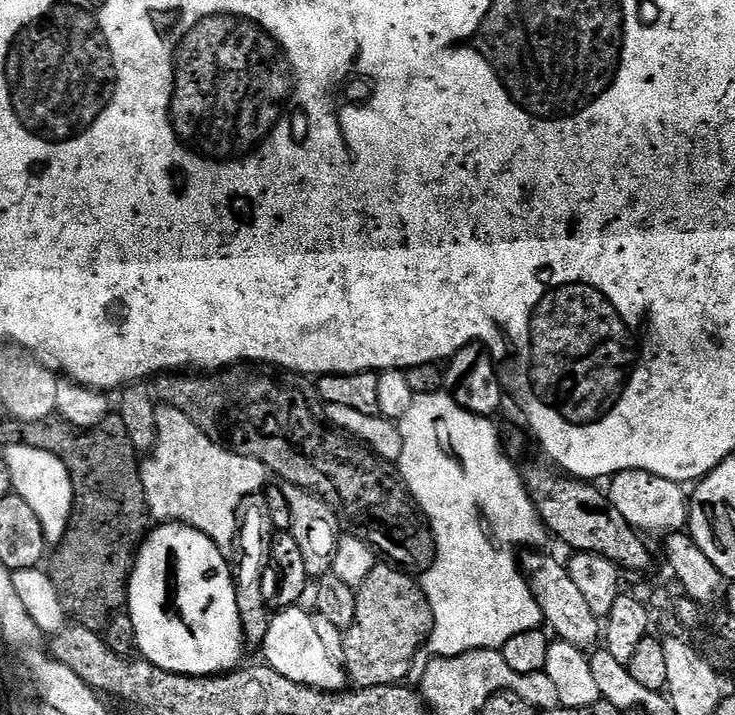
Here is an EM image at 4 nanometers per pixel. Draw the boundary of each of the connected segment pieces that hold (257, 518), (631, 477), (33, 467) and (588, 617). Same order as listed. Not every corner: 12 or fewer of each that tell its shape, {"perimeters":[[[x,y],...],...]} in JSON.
{"perimeters":[[[248,496],[238,513],[236,601],[245,645],[270,630],[264,501]],[[648,471],[611,477],[608,500],[637,531],[687,529],[685,485]],[[7,444],[13,493],[60,544],[73,508],[65,463],[49,451]],[[525,549],[520,570],[557,639],[597,645],[600,618],[567,567]]]}

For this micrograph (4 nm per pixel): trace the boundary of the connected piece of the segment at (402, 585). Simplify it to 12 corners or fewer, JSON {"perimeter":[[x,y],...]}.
{"perimeter":[[378,562],[355,589],[344,667],[400,684],[430,631],[415,575]]}

